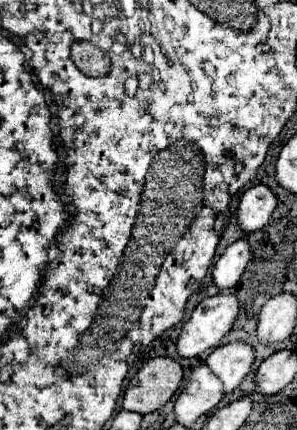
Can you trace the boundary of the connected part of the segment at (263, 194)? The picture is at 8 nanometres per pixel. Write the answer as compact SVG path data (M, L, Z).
M264 185L250 187L248 191L242 193L240 203L238 203L238 213L236 213L238 227L244 233L262 229L268 223L276 203L278 203L276 195L268 187L264 187Z

